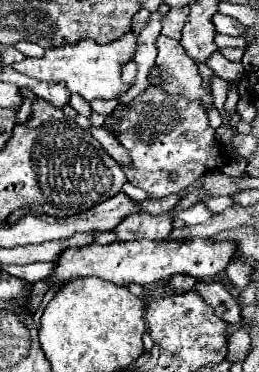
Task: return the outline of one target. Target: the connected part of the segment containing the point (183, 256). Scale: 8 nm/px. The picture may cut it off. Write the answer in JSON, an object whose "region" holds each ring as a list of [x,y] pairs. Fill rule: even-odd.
{"region":[[[185,239],[185,241],[127,241],[127,243],[111,243],[111,245],[89,245],[83,249],[67,249],[61,253],[61,257],[57,259],[57,267],[51,273],[53,275],[53,285],[63,283],[63,281],[71,281],[75,277],[99,277],[105,281],[111,281],[115,285],[149,285],[155,283],[159,279],[169,279],[171,275],[191,275],[195,279],[213,279],[215,275],[219,275],[227,263],[235,257],[237,247],[233,247],[233,243],[213,243],[213,239]]]}

